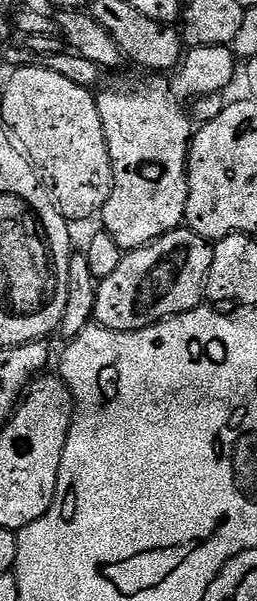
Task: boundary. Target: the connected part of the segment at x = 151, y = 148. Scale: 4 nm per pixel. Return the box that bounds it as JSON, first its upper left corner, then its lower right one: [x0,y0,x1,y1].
[95,46,238,251]

